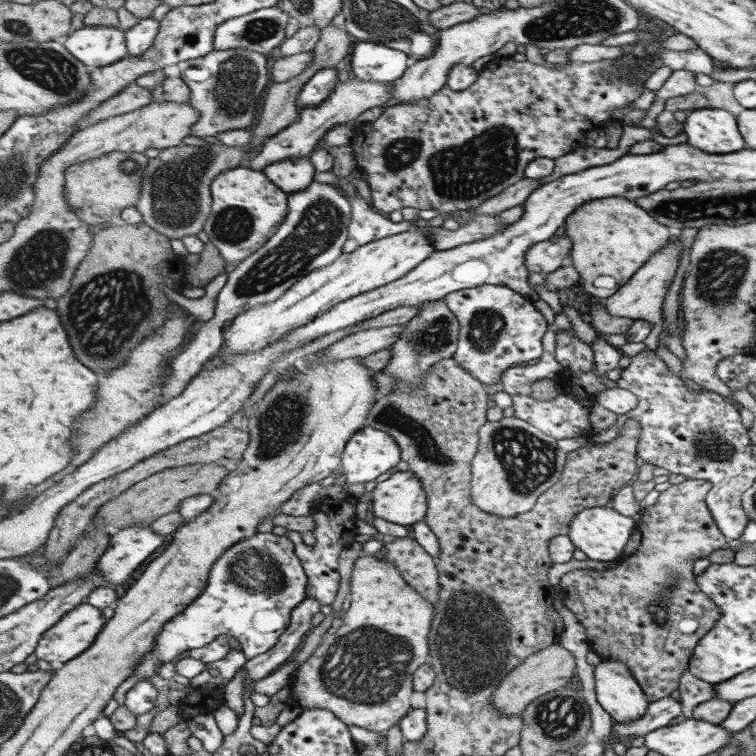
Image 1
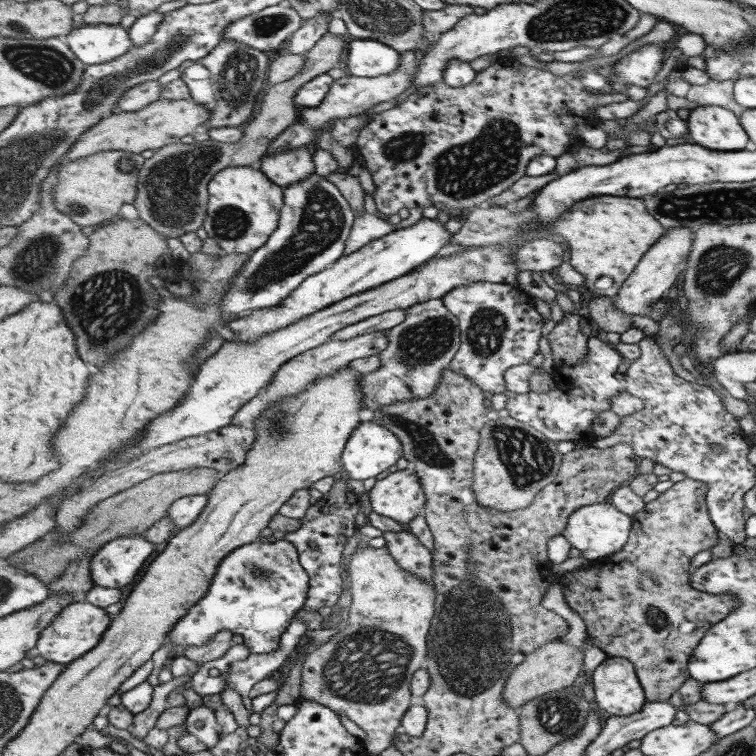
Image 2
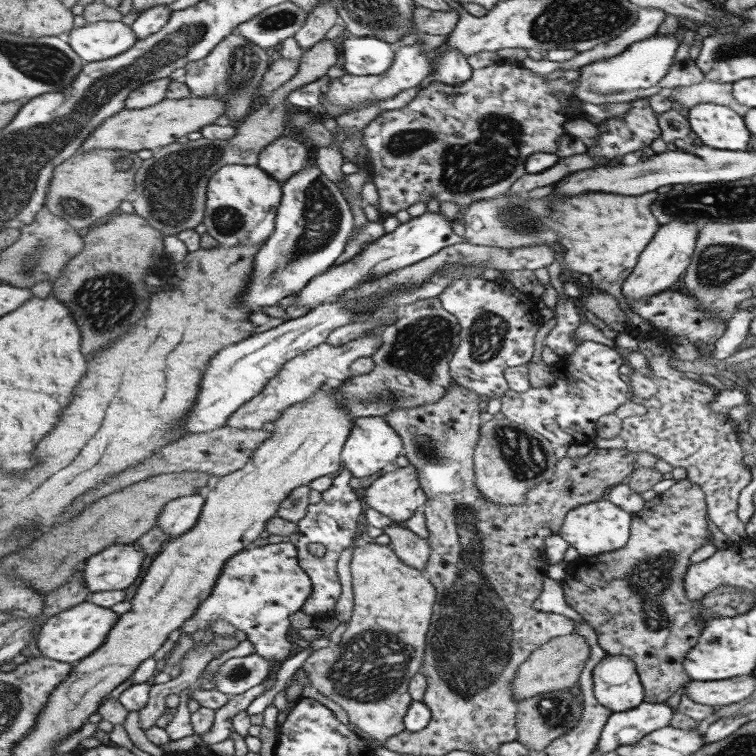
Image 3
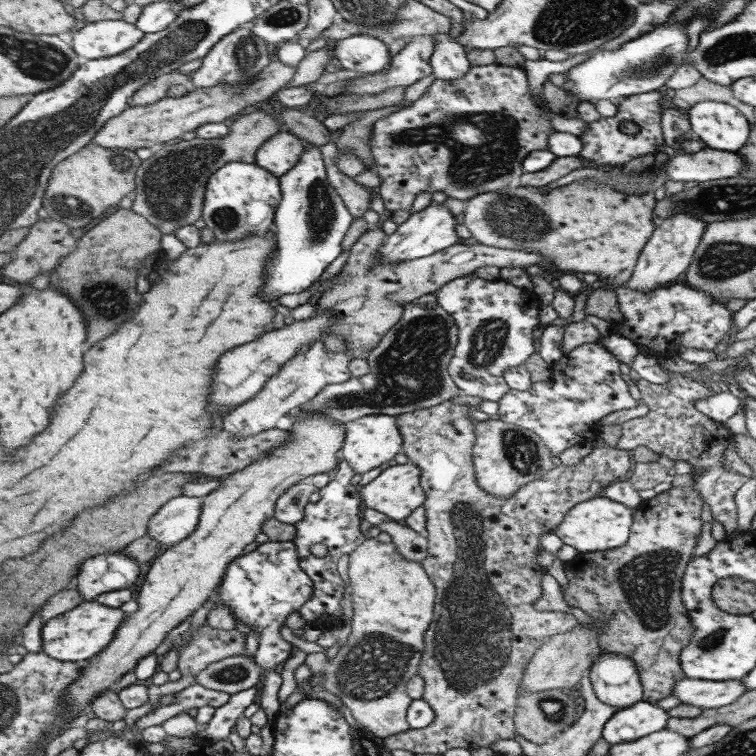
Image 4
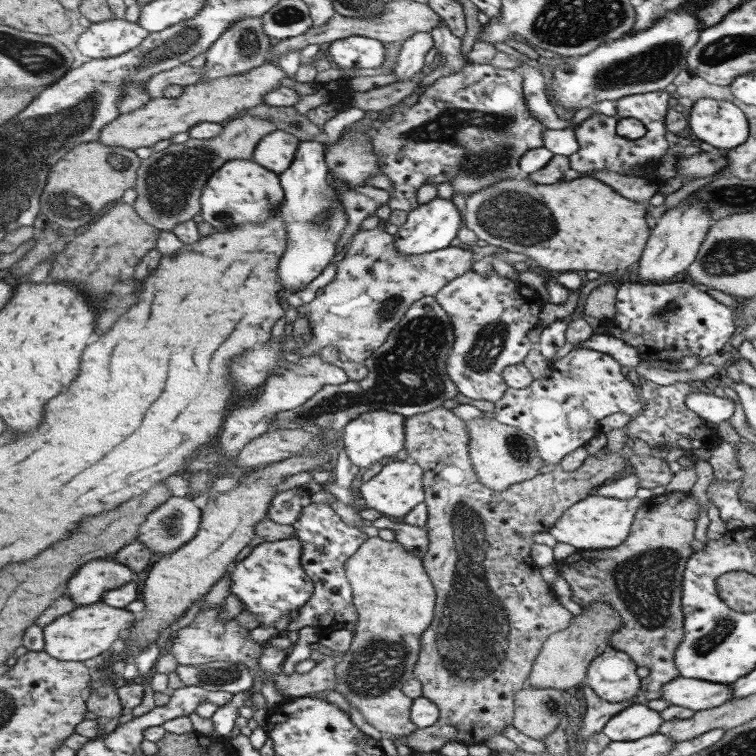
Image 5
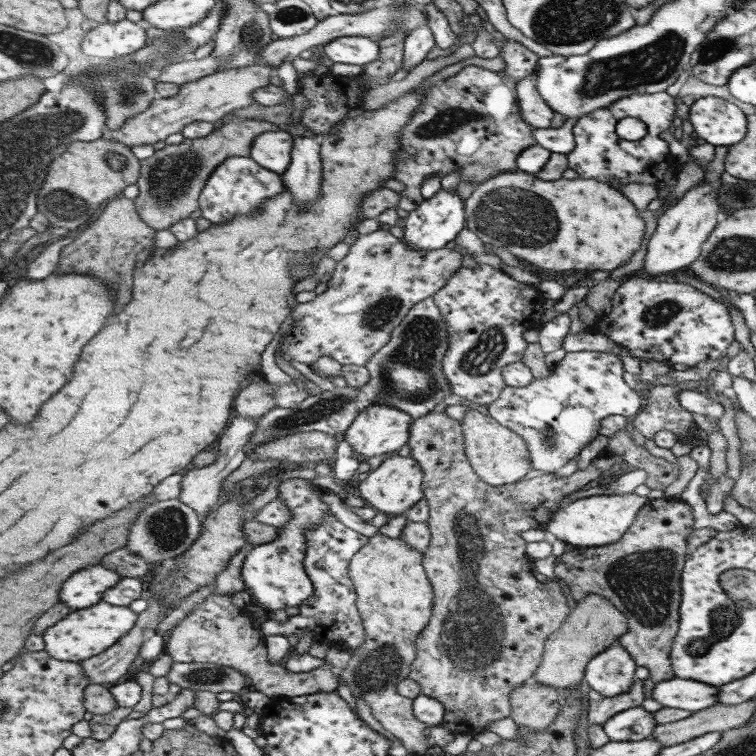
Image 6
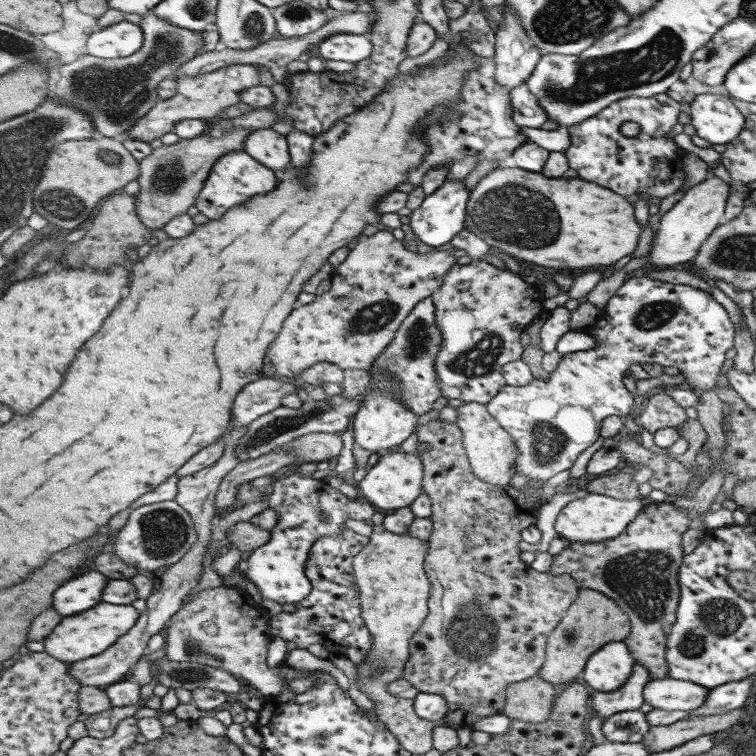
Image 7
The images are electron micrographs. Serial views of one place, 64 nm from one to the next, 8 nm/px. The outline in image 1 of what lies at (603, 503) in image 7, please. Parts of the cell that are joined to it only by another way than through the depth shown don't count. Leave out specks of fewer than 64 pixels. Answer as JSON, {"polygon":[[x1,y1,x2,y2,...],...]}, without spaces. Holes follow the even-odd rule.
{"polygon":[[599,506,579,513,571,524,568,537,575,548,583,551,589,559,607,562,607,560,614,561,625,552,633,528,635,528,635,524,633,524,631,517,619,514,613,507]]}

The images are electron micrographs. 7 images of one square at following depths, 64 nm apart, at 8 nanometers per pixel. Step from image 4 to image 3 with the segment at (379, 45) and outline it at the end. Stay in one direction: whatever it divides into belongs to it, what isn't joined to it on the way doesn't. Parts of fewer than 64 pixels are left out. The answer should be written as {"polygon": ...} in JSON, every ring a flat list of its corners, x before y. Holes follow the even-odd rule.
{"polygon":[[349,36,339,42,342,63,340,66,349,74,355,76,379,75,387,72,395,63,397,49,387,41,373,37]]}

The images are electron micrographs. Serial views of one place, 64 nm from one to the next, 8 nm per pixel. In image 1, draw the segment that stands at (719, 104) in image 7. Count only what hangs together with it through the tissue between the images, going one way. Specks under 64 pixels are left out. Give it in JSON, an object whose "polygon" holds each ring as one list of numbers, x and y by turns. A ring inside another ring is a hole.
{"polygon":[[719,108,693,110,682,122,686,144,705,154,729,154,743,149,735,117]]}

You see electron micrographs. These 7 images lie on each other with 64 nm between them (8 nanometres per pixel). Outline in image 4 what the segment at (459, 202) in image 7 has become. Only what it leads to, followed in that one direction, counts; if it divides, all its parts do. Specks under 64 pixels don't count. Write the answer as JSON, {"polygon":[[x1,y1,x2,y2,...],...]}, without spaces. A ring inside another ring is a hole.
{"polygon":[[432,202,423,212,411,212,409,218,391,233,378,258,385,263,399,264,415,261,450,246,466,242,458,235,459,216,455,216,443,204]]}

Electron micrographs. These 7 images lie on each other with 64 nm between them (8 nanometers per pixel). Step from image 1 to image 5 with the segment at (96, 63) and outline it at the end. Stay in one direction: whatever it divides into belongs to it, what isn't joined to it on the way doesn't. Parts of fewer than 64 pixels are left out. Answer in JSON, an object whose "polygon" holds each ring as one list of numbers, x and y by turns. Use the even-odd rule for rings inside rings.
{"polygon":[[115,18,90,24,79,34,76,48,91,59,109,58,139,47,149,35,138,22]]}

